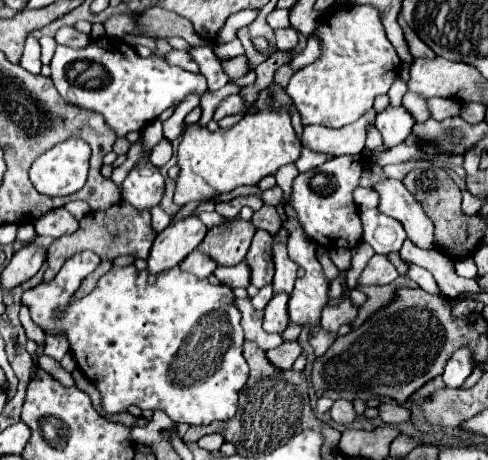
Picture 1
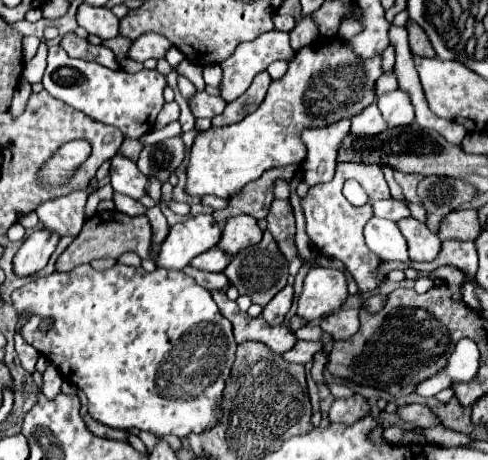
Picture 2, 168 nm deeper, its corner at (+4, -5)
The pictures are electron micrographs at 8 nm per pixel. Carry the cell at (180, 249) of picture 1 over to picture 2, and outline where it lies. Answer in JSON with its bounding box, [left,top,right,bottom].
[157,213,221,269]

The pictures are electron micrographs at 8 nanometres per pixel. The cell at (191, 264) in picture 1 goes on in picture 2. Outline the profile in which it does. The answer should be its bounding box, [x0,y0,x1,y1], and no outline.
[191,247,231,273]

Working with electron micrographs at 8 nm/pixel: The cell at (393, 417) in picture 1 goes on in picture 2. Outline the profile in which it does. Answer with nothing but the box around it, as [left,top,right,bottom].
[399,405,441,429]

